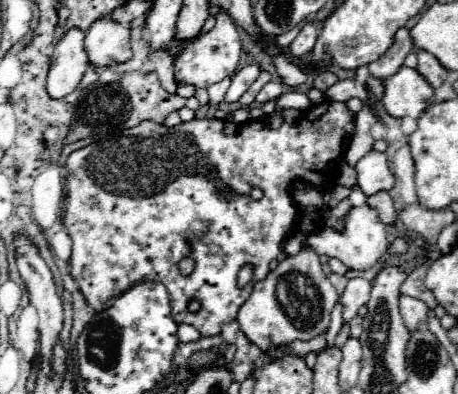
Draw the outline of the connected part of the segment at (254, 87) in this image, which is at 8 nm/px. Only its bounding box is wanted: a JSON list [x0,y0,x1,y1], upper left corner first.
[238,73,270,107]

